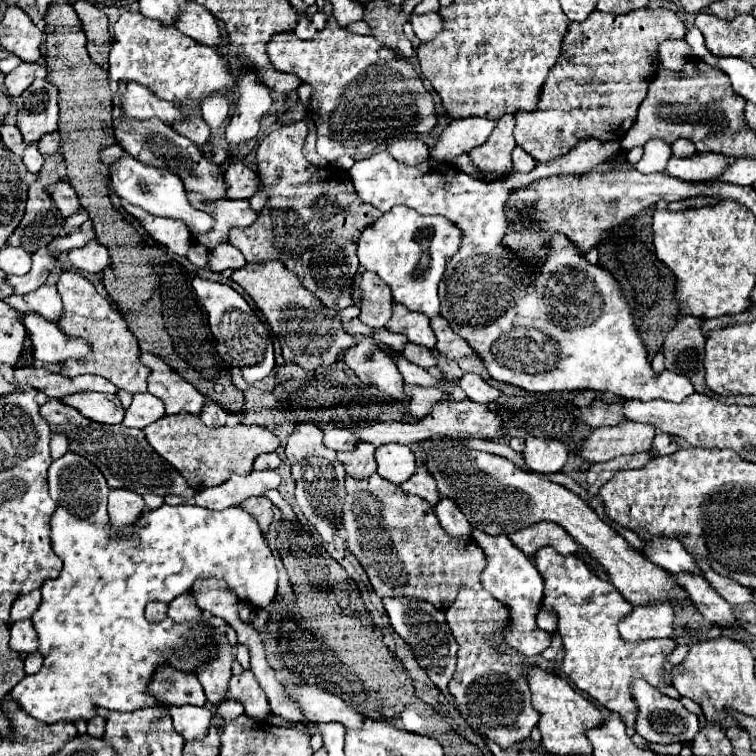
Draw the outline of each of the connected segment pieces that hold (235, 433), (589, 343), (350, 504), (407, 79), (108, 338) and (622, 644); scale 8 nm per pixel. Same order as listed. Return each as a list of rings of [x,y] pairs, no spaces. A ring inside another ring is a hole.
[[[177,413],[165,415],[159,421],[151,423],[143,429],[151,447],[165,457],[193,487],[201,491],[211,485],[225,483],[229,475],[247,475],[253,471],[253,463],[257,455],[275,451],[279,447],[279,439],[265,427],[259,425],[235,425],[235,427],[207,427],[201,423],[197,415],[191,413]]]
[[[381,151],[369,159],[357,161],[351,167],[349,175],[357,195],[365,203],[371,203],[377,209],[381,209],[383,213],[391,211],[397,205],[405,205],[421,215],[443,215],[461,229],[463,233],[461,247],[447,263],[447,269],[439,283],[441,317],[445,317],[451,329],[473,347],[473,351],[483,359],[493,379],[501,383],[511,383],[531,393],[591,389],[599,393],[609,391],[621,395],[623,399],[641,401],[663,399],[681,403],[687,395],[695,393],[693,385],[689,383],[689,379],[685,379],[685,375],[677,375],[665,369],[659,377],[653,377],[651,365],[647,361],[647,351],[637,333],[621,287],[609,275],[609,271],[605,271],[599,265],[587,263],[587,259],[577,253],[577,247],[565,235],[553,235],[549,259],[543,265],[543,271],[537,273],[537,277],[533,277],[533,281],[529,269],[525,269],[525,265],[517,261],[511,251],[501,247],[501,239],[507,235],[505,229],[509,229],[505,219],[505,203],[509,195],[525,183],[533,183],[551,175],[567,175],[567,155],[553,161],[537,163],[537,167],[531,173],[515,173],[511,177],[487,183],[457,171],[451,163],[429,159],[415,167],[409,167],[395,161],[391,155],[387,155],[387,151]],[[533,331],[539,331],[553,343],[533,343],[533,339],[527,335]]]
[[[371,473],[367,479],[353,479],[353,477],[347,477],[347,479],[345,479],[345,493],[347,493],[347,495],[345,495],[343,517],[341,517],[341,519],[343,519],[343,525],[345,525],[345,533],[347,533],[345,545],[347,545],[347,549],[359,559],[361,567],[365,569],[365,573],[367,573],[367,577],[369,577],[373,589],[375,589],[375,593],[377,593],[381,599],[383,599],[383,597],[417,597],[417,599],[427,599],[427,601],[431,601],[431,603],[433,603],[435,607],[439,607],[439,609],[447,609],[447,607],[453,603],[453,597],[455,597],[455,593],[457,593],[457,587],[451,587],[451,585],[445,585],[445,583],[479,585],[479,589],[481,589],[479,575],[481,575],[481,571],[485,569],[485,553],[481,551],[481,547],[477,547],[477,543],[473,543],[473,537],[469,537],[469,539],[453,539],[451,535],[447,535],[447,533],[443,531],[443,527],[439,525],[439,519],[435,517],[433,507],[431,507],[425,499],[401,491],[399,485],[381,479],[377,473]]]
[[[333,15],[327,17],[325,29],[311,41],[301,41],[287,33],[273,35],[273,39],[267,43],[267,55],[277,71],[293,73],[313,87],[309,115],[317,125],[317,153],[329,163],[337,161],[341,155],[351,155],[357,159],[369,157],[377,145],[391,137],[399,137],[403,133],[429,133],[437,125],[433,95],[423,87],[423,81],[413,65],[389,47],[381,45],[381,41],[375,37],[345,31],[335,23]]]
[[[65,271],[57,281],[57,291],[63,297],[63,315],[59,319],[59,329],[65,331],[69,337],[81,337],[91,347],[91,353],[85,359],[69,359],[69,363],[63,363],[63,375],[75,377],[75,375],[101,375],[109,379],[117,389],[125,389],[129,393],[145,393],[147,391],[147,375],[149,367],[145,367],[139,357],[139,345],[131,329],[127,327],[125,317],[121,311],[113,309],[111,301],[101,297],[97,289],[77,271]]]
[[[543,547],[535,555],[535,567],[545,581],[543,609],[555,611],[559,615],[557,631],[565,645],[563,671],[565,675],[585,693],[589,693],[601,707],[619,713],[625,719],[627,733],[633,737],[637,703],[633,701],[631,681],[635,677],[645,679],[649,685],[659,689],[667,697],[681,697],[671,683],[663,681],[663,671],[667,655],[675,649],[673,639],[639,641],[627,643],[617,631],[617,623],[633,611],[631,603],[613,587],[611,581],[603,581],[593,575],[581,557],[559,555],[553,547]]]

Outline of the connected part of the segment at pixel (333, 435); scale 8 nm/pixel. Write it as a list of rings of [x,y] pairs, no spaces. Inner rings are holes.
[[[327,427],[323,431],[323,443],[329,449],[335,451],[353,451],[357,445],[357,437],[349,429],[337,429],[337,427]]]

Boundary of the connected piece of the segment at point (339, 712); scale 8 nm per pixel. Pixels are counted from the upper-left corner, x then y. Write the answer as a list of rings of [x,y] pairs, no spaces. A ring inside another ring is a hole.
[[[291,683],[285,691],[299,703],[309,723],[341,723],[347,729],[361,729],[363,715],[347,707],[343,699],[313,685]]]

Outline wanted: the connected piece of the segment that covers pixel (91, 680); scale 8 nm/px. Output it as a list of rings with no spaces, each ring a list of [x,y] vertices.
[[[69,451],[57,459],[57,465],[49,467],[49,495],[57,501],[57,511],[51,517],[51,541],[53,551],[63,561],[63,569],[57,579],[41,585],[43,601],[31,619],[39,635],[37,651],[43,655],[43,667],[39,673],[19,681],[9,693],[27,715],[43,723],[51,723],[51,715],[61,715],[59,719],[69,723],[79,719],[89,721],[97,715],[99,707],[107,707],[109,711],[159,707],[161,703],[147,691],[159,667],[171,665],[183,673],[197,673],[201,665],[211,661],[215,655],[213,627],[205,623],[205,617],[201,615],[193,623],[149,623],[143,609],[151,599],[175,599],[187,593],[197,579],[211,577],[223,579],[239,599],[251,601],[255,609],[267,607],[277,593],[277,567],[271,549],[255,519],[241,507],[209,511],[189,503],[177,507],[163,505],[155,511],[145,511],[137,519],[137,525],[129,525],[117,537],[111,537],[107,491],[103,473],[77,453]]]

